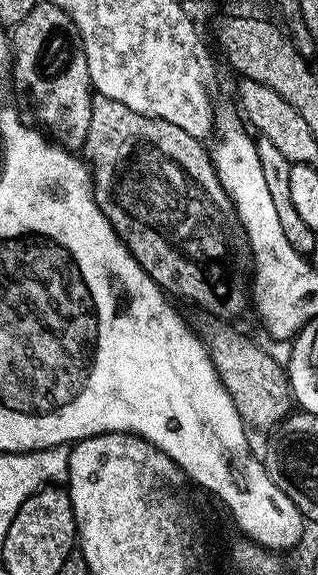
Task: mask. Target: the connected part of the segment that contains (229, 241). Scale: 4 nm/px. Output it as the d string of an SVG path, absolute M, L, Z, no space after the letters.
M99 95L92 98L92 113L86 118L86 125L88 125L88 133L86 129L82 137L82 146L84 145L82 153L88 162L88 168L92 171L92 187L96 190L98 207L106 215L106 219L112 224L125 247L136 258L137 263L150 275L150 279L154 279L157 285L173 298L181 297L182 300L204 309L200 311L207 316L236 319L232 317L242 316L247 309L249 312L250 274L254 268L252 247L248 244L248 233L242 227L234 203L218 179L209 150L204 145L205 142L199 137L186 135L186 131L182 131L182 127L174 127L174 123L155 121L153 117L147 117L138 111L130 111L130 107L126 107L126 103L114 103L114 99L106 99Z

